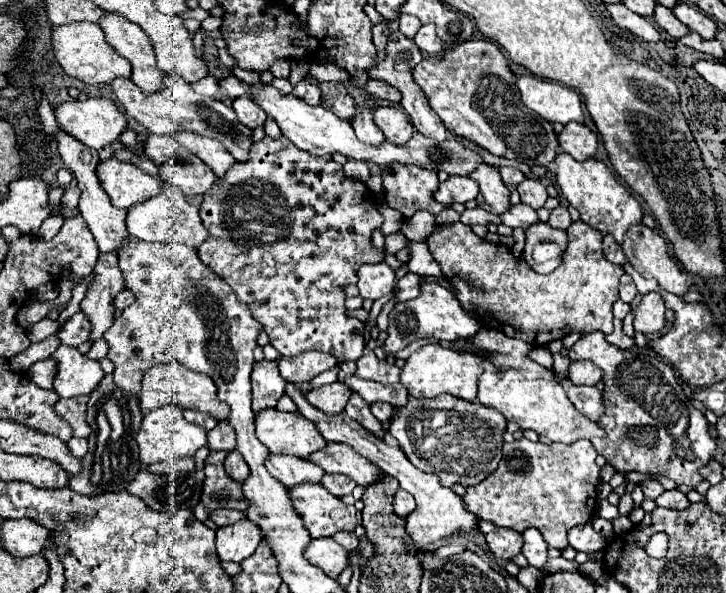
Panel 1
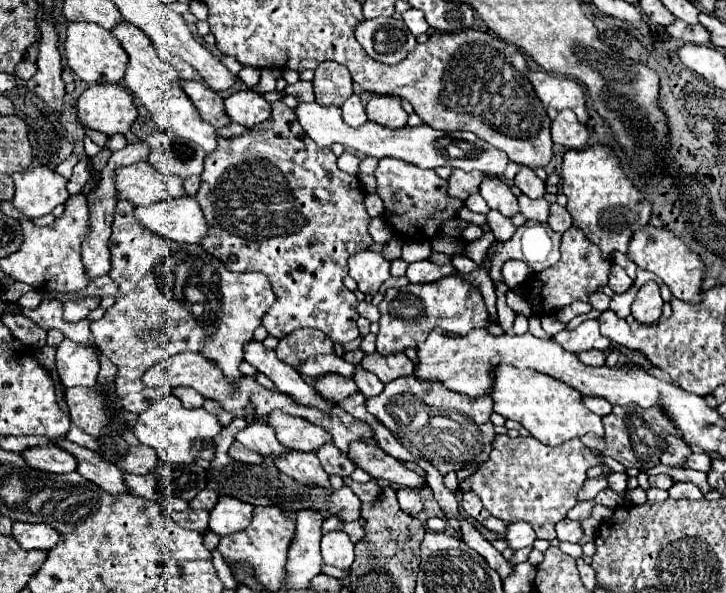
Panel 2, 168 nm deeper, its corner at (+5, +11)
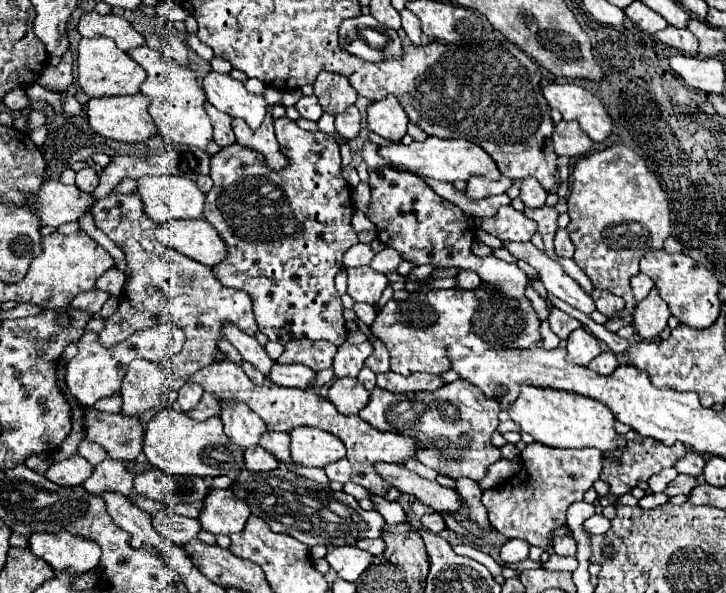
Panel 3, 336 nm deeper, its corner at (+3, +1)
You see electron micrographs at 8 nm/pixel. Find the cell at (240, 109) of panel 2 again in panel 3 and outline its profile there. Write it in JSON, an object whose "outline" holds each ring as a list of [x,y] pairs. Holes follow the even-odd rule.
{"outline":[[[270,115],[264,119],[262,127],[258,127],[258,129],[250,129],[246,123],[242,123],[242,119],[234,119],[232,127],[234,127],[234,133],[236,133],[236,143],[240,143],[240,145],[244,145],[252,151],[258,151],[264,157],[266,167],[270,171],[272,169],[280,171],[282,167],[288,165],[288,159],[284,157],[278,141],[276,141],[274,123],[272,123]]]}

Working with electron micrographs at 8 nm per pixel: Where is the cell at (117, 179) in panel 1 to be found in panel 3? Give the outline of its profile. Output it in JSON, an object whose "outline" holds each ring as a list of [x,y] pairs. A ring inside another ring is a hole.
{"outline":[[[164,175],[164,177],[142,177],[136,189],[144,201],[144,211],[156,223],[174,219],[202,219],[204,193],[196,181]]]}

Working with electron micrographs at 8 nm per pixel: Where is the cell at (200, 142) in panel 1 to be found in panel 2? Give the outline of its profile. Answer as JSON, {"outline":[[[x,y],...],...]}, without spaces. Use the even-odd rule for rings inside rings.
{"outline":[[[120,21],[114,29],[112,29],[112,35],[120,41],[120,45],[126,49],[130,61],[128,61],[128,69],[126,69],[126,75],[124,75],[124,85],[136,93],[136,97],[142,101],[142,105],[152,113],[154,121],[158,123],[160,129],[164,131],[170,131],[170,133],[176,133],[176,137],[182,137],[182,139],[188,139],[188,141],[194,141],[198,143],[206,153],[212,153],[216,151],[218,143],[218,135],[216,135],[216,129],[206,123],[194,109],[194,105],[190,103],[190,99],[186,97],[186,93],[180,89],[180,77],[178,73],[168,65],[164,63],[152,41],[148,39],[148,35],[144,35],[136,25],[132,25],[130,21]]]}

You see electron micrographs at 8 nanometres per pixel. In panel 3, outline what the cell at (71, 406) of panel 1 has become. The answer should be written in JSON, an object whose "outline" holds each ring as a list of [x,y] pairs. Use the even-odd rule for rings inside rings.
{"outline":[[[86,409],[86,439],[100,443],[110,459],[134,461],[142,455],[144,427],[134,417],[122,413],[98,413]]]}

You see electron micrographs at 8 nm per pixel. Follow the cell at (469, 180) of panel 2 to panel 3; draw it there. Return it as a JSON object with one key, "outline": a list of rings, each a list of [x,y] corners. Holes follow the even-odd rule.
{"outline":[[[470,177],[466,193],[472,195],[472,199],[484,199],[484,197],[490,197],[490,195],[506,193],[512,187],[512,183],[514,181],[508,179],[508,177],[502,177],[498,181],[492,181],[492,179],[486,179],[486,177]]]}

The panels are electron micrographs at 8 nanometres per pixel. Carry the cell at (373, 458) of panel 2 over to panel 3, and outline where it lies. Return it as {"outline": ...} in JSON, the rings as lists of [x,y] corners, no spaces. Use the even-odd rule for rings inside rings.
{"outline":[[[378,463],[376,471],[394,487],[398,487],[402,493],[414,495],[416,499],[420,499],[424,505],[432,507],[436,513],[448,511],[448,513],[456,513],[462,503],[460,497],[456,493],[456,489],[450,487],[442,487],[438,481],[428,481],[412,471],[408,471],[404,465],[388,465],[388,463]]]}

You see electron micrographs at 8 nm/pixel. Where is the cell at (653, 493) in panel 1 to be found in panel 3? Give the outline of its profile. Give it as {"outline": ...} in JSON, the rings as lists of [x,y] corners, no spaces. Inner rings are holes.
{"outline":[[[678,475],[668,487],[666,487],[666,495],[690,495],[690,491],[698,485],[698,479],[692,475]]]}

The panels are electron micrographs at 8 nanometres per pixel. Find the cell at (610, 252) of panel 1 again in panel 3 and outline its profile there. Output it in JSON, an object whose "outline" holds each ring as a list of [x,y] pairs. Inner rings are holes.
{"outline":[[[640,273],[640,275],[636,275],[634,279],[632,279],[632,291],[634,291],[634,299],[636,301],[640,301],[640,299],[644,299],[648,293],[650,293],[650,289],[652,287],[656,287],[644,273]]]}

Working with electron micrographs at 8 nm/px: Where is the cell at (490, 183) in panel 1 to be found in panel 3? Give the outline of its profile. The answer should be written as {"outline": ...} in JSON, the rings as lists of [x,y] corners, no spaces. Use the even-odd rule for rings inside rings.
{"outline":[[[512,205],[500,207],[498,215],[492,218],[474,218],[474,224],[500,241],[530,241],[538,231],[538,223],[516,211]]]}

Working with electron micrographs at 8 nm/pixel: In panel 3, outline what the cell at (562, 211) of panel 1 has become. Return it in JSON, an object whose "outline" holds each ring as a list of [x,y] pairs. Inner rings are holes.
{"outline":[[[560,229],[556,233],[556,237],[554,237],[554,251],[556,251],[558,257],[568,257],[568,259],[574,257],[574,243],[570,241],[566,229]]]}

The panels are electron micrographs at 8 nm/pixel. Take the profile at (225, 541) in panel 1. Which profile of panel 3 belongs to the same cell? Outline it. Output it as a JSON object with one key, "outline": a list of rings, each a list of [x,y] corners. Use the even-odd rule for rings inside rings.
{"outline":[[[210,489],[204,497],[204,507],[198,517],[204,531],[214,535],[232,535],[242,531],[250,509],[242,499],[236,499],[230,489]]]}

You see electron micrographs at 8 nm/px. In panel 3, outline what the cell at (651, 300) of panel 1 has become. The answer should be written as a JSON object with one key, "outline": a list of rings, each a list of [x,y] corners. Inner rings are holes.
{"outline":[[[652,289],[634,307],[634,329],[642,339],[654,341],[668,325],[668,317],[670,317],[670,309],[666,301],[658,295],[656,289]]]}

